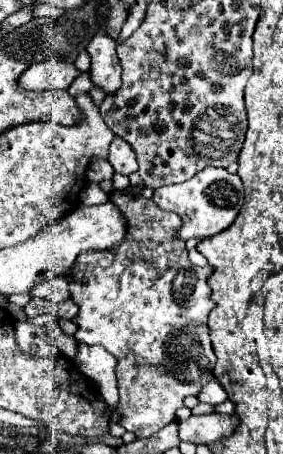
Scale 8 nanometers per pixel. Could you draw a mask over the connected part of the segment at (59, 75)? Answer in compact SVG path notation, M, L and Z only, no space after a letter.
M51 57L49 61L29 65L21 73L19 85L25 91L37 91L37 93L47 89L69 89L69 85L75 81L77 75L79 71L75 69L73 63Z

